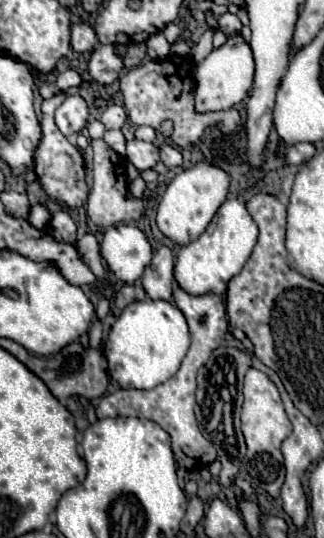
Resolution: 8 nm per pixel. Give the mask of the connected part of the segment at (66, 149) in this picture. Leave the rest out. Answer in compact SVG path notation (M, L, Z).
M57 93L53 95L51 99L43 99L41 103L41 141L39 141L39 147L35 151L35 173L37 173L37 179L43 187L43 191L47 193L49 199L61 203L61 205L67 205L69 209L79 209L85 201L87 201L87 167L85 167L85 159L81 155L81 151L71 145L67 141L67 137L57 129L55 121L53 121L53 113L55 109L63 103L63 99L67 97L67 93Z

